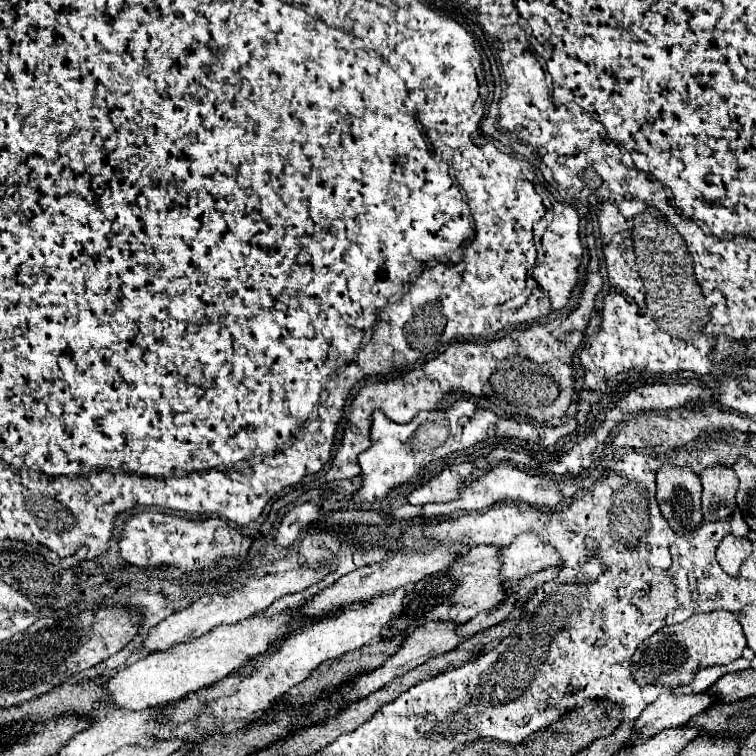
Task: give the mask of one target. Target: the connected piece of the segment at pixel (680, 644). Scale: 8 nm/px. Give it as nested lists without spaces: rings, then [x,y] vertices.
[[[730,611],[696,613],[684,623],[664,627],[640,643],[632,657],[634,677],[640,685],[660,685],[668,689],[688,685],[692,683],[696,671],[710,665],[726,665],[738,659],[744,647],[746,637],[740,629],[736,613]]]

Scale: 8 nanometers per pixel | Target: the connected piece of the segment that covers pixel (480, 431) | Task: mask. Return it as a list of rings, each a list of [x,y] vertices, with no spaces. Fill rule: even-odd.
[[[456,399],[446,407],[446,411],[420,411],[416,419],[404,425],[390,421],[380,409],[376,409],[372,413],[370,447],[358,455],[364,485],[354,495],[354,501],[382,501],[390,489],[416,477],[430,461],[478,445],[488,437],[506,437],[504,425],[504,417],[490,409],[480,409],[470,399]]]

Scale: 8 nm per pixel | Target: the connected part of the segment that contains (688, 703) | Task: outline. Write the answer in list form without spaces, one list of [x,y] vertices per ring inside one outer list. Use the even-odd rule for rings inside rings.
[[[666,691],[652,705],[648,705],[648,709],[644,709],[640,719],[634,723],[636,735],[640,737],[640,741],[644,741],[664,729],[680,727],[688,723],[696,713],[708,709],[714,701],[716,699],[708,691],[680,697]]]

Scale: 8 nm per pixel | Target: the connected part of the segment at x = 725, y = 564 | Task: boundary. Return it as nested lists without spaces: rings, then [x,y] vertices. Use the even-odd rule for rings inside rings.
[[[730,533],[720,541],[716,549],[716,561],[730,577],[736,577],[740,565],[748,559],[748,553],[752,553],[750,541],[746,537],[736,537]]]

